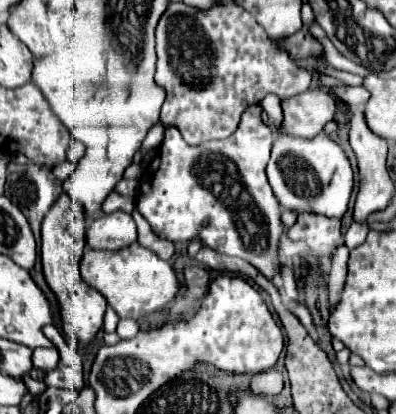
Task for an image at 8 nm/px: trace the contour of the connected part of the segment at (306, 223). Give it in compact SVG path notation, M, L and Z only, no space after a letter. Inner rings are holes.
M301 212L293 232L287 232L291 240L305 242L311 250L331 256L335 248L345 244L343 232L341 232L341 220L339 218L325 218L319 214L307 214Z

